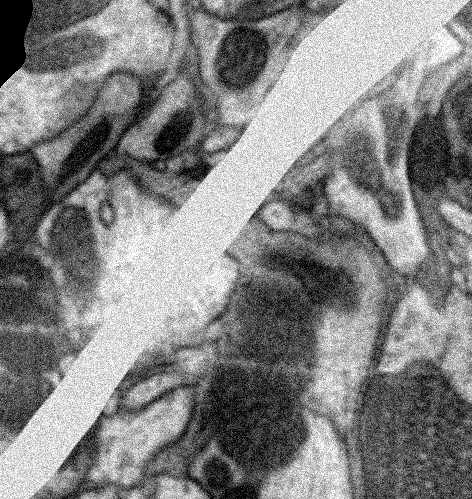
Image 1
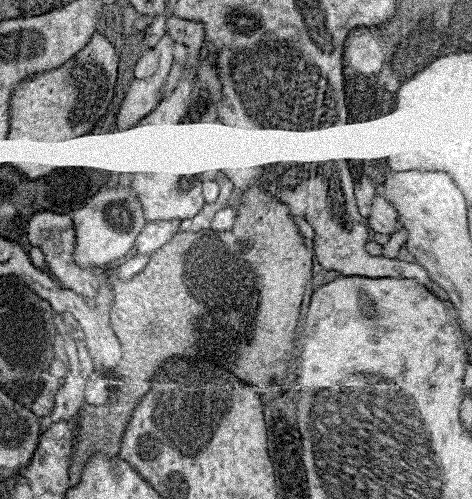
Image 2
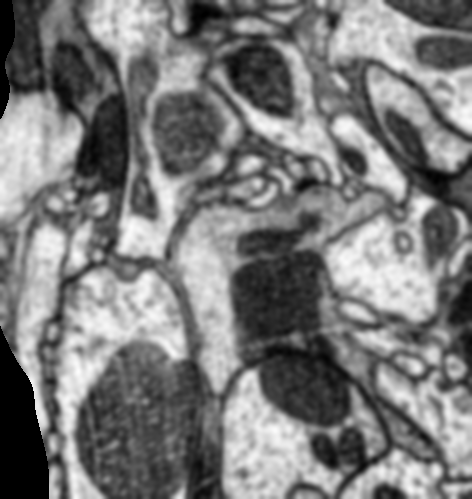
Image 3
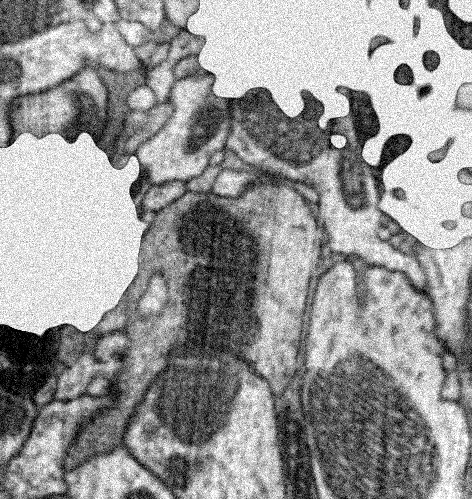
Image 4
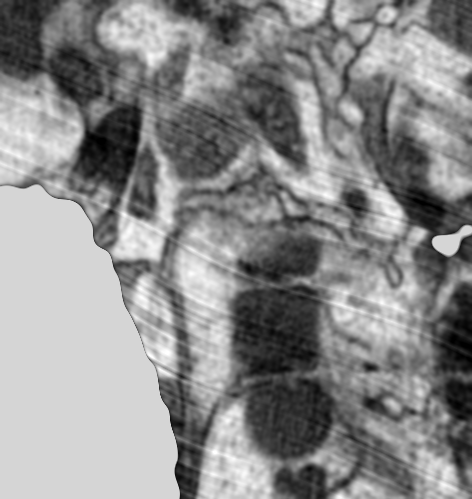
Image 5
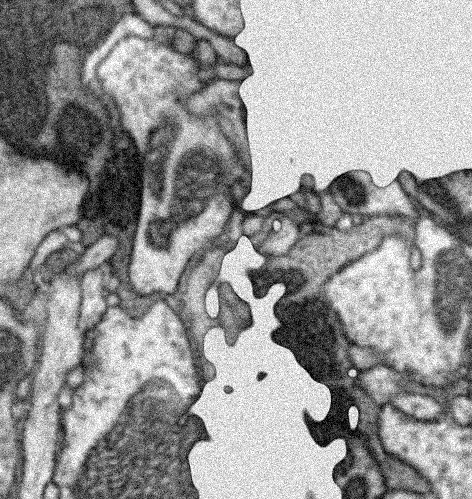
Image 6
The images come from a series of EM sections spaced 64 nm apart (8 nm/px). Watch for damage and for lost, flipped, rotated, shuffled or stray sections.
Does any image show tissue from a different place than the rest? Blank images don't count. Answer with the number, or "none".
none

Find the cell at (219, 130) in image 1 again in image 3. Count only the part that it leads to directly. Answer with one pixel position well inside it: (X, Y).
(319, 174)

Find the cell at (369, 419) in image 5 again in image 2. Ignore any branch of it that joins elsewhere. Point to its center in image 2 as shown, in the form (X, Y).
(40, 498)

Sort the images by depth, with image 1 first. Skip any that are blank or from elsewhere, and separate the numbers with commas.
1, 6, 3, 5, 4, 2

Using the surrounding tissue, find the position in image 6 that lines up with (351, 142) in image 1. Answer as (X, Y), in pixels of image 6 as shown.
(204, 169)

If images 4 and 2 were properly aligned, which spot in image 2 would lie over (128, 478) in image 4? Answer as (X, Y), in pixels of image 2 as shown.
(129, 495)

